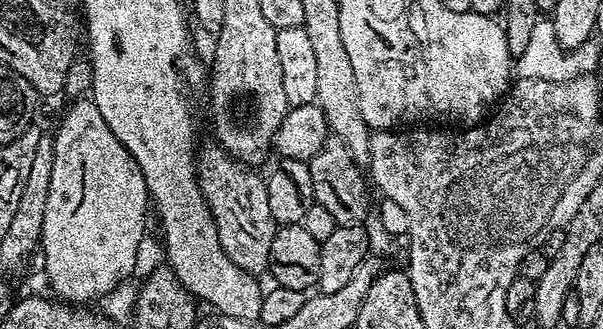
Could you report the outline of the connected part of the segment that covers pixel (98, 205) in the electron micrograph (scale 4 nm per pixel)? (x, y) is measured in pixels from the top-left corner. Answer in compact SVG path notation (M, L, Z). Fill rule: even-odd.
M81 97L70 103L73 104L62 117L57 135L52 136L51 189L47 193L47 209L43 213L39 255L41 251L45 258L45 275L53 286L52 294L69 305L89 305L92 299L104 299L132 276L129 274L137 267L137 250L145 235L145 207L147 211L151 200L135 157L131 157L119 137L111 133L107 121L103 121L103 113L99 113L92 98Z

